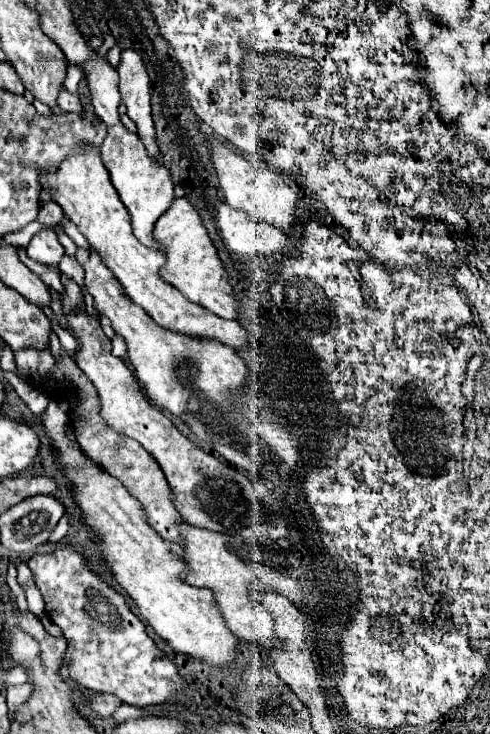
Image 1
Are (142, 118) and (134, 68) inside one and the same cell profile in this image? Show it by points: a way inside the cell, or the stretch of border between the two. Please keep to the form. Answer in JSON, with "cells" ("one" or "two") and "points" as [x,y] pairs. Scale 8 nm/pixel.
{"cells":"one","points":[[132,105],[141,74]]}

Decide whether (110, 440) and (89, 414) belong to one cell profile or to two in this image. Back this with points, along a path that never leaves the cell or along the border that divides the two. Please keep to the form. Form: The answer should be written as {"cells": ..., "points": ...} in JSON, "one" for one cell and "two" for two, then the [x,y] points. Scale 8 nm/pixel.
{"cells":"one","points":[[101,426]]}

